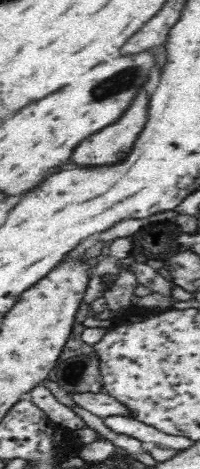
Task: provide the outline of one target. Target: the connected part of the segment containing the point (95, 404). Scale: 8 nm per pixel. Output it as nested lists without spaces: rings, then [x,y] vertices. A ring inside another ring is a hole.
[[[67,391],[67,395],[71,397],[75,405],[79,405],[102,419],[110,416],[130,415],[130,412],[125,408],[123,403],[117,401],[117,399],[109,394],[105,394],[103,391],[99,393]]]

